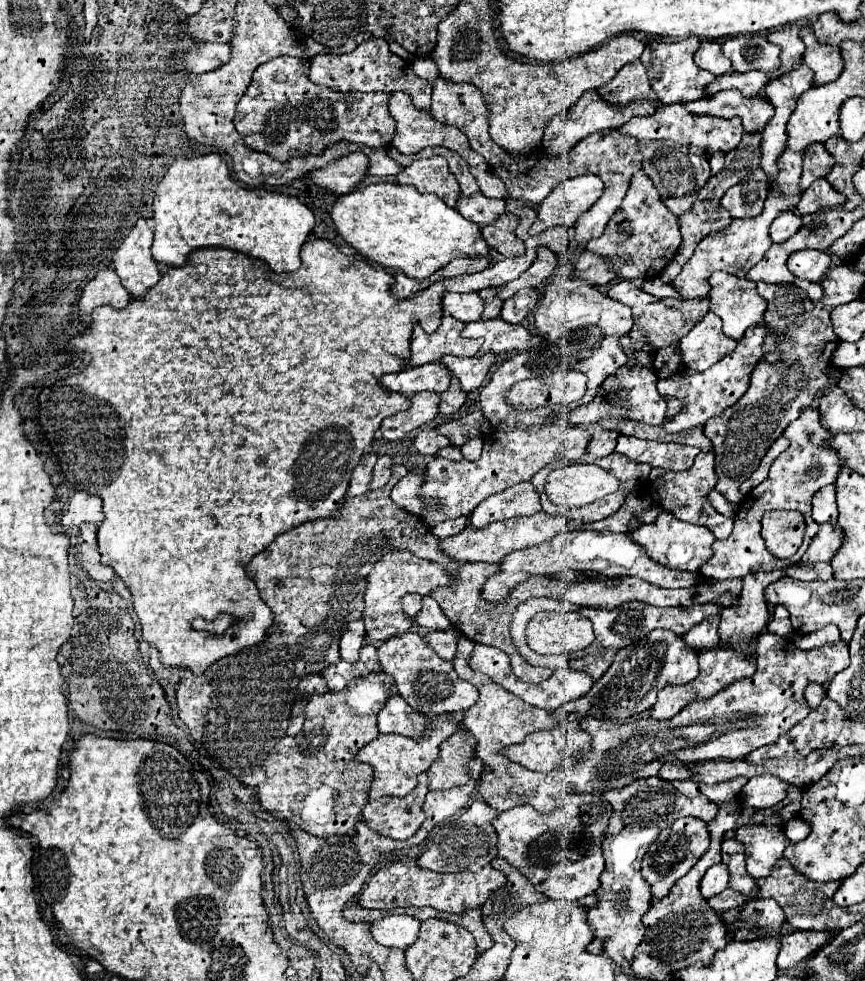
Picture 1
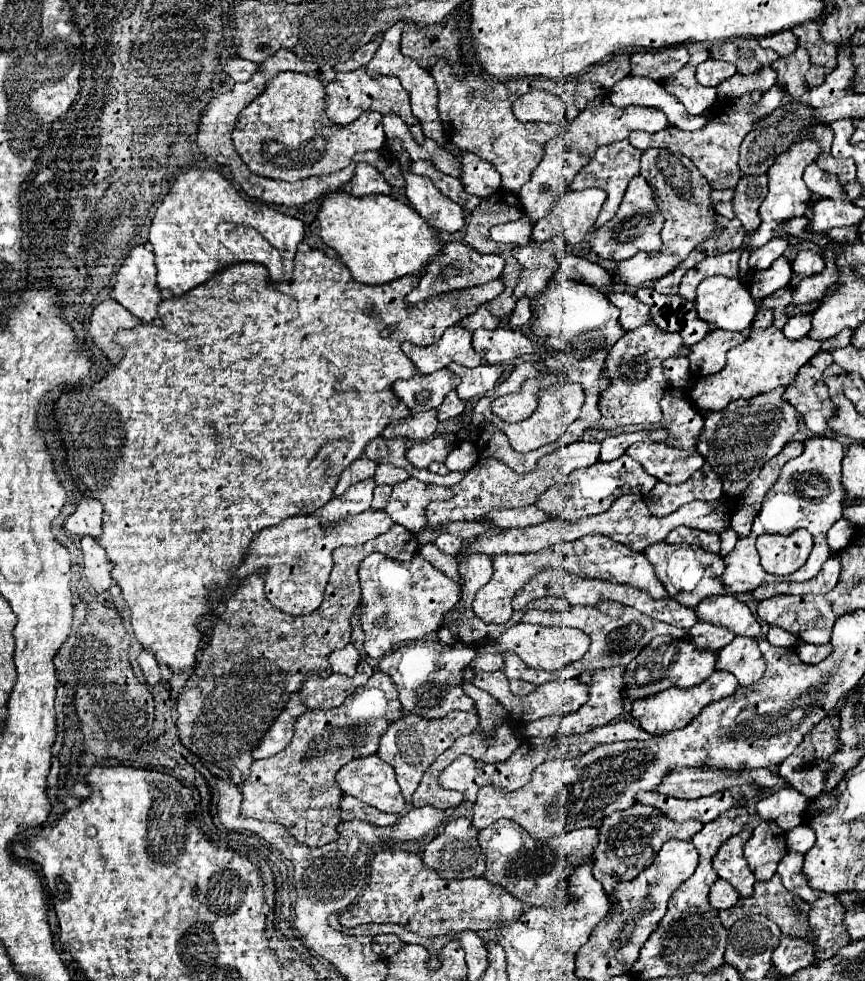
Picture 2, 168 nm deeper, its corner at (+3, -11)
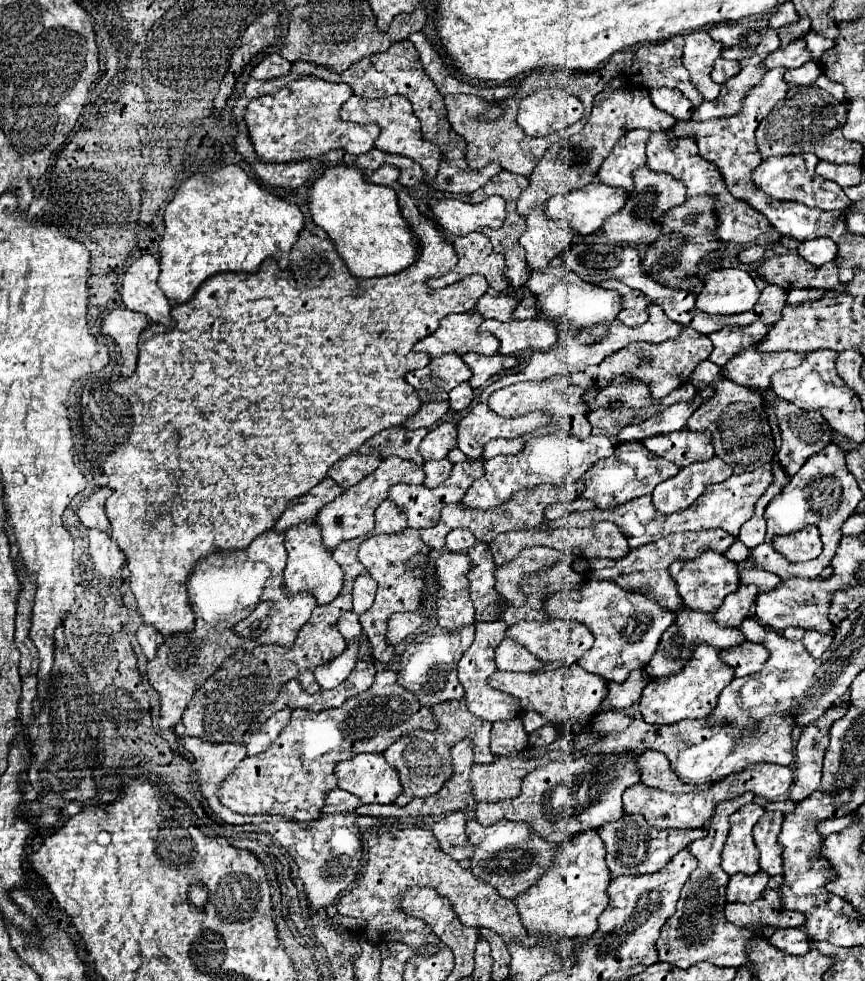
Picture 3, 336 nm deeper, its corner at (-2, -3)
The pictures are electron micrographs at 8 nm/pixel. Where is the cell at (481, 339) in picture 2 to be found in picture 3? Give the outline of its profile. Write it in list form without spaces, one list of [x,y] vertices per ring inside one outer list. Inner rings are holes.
[[[484,320],[482,332],[490,332],[500,340],[500,354],[516,354],[518,350],[548,350],[556,342],[556,324],[548,320]]]

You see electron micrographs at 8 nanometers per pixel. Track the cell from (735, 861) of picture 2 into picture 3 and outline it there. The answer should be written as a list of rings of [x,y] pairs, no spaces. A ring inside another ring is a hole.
[[[750,802],[742,806],[738,812],[730,816],[730,834],[722,852],[722,868],[726,874],[756,874],[758,866],[758,850],[752,842],[752,828],[762,818],[764,808]]]

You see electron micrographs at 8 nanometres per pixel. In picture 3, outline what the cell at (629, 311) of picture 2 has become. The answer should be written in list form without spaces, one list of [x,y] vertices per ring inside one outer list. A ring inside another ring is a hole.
[[[604,280],[598,286],[616,290],[620,294],[622,308],[620,308],[620,314],[616,318],[622,324],[626,324],[630,328],[636,328],[636,326],[640,326],[644,322],[644,310],[646,310],[648,302],[646,302],[644,294],[640,294],[640,290],[632,290],[632,288],[624,286],[622,282],[616,282],[616,280]]]

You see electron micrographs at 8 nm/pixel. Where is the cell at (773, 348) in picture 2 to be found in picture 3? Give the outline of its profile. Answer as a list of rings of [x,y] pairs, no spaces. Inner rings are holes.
[[[758,344],[748,348],[744,354],[738,354],[732,362],[728,362],[722,372],[728,380],[748,386],[748,388],[770,388],[770,378],[778,370],[796,368],[804,354],[796,352],[780,352],[780,354],[760,354],[756,350]]]

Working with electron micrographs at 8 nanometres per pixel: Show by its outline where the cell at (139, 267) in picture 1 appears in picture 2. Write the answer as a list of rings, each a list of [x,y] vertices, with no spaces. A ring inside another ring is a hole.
[[[143,244],[135,246],[125,262],[117,270],[117,282],[111,292],[119,304],[123,304],[141,322],[159,326],[157,304],[161,302],[161,290],[155,282],[153,252]]]

